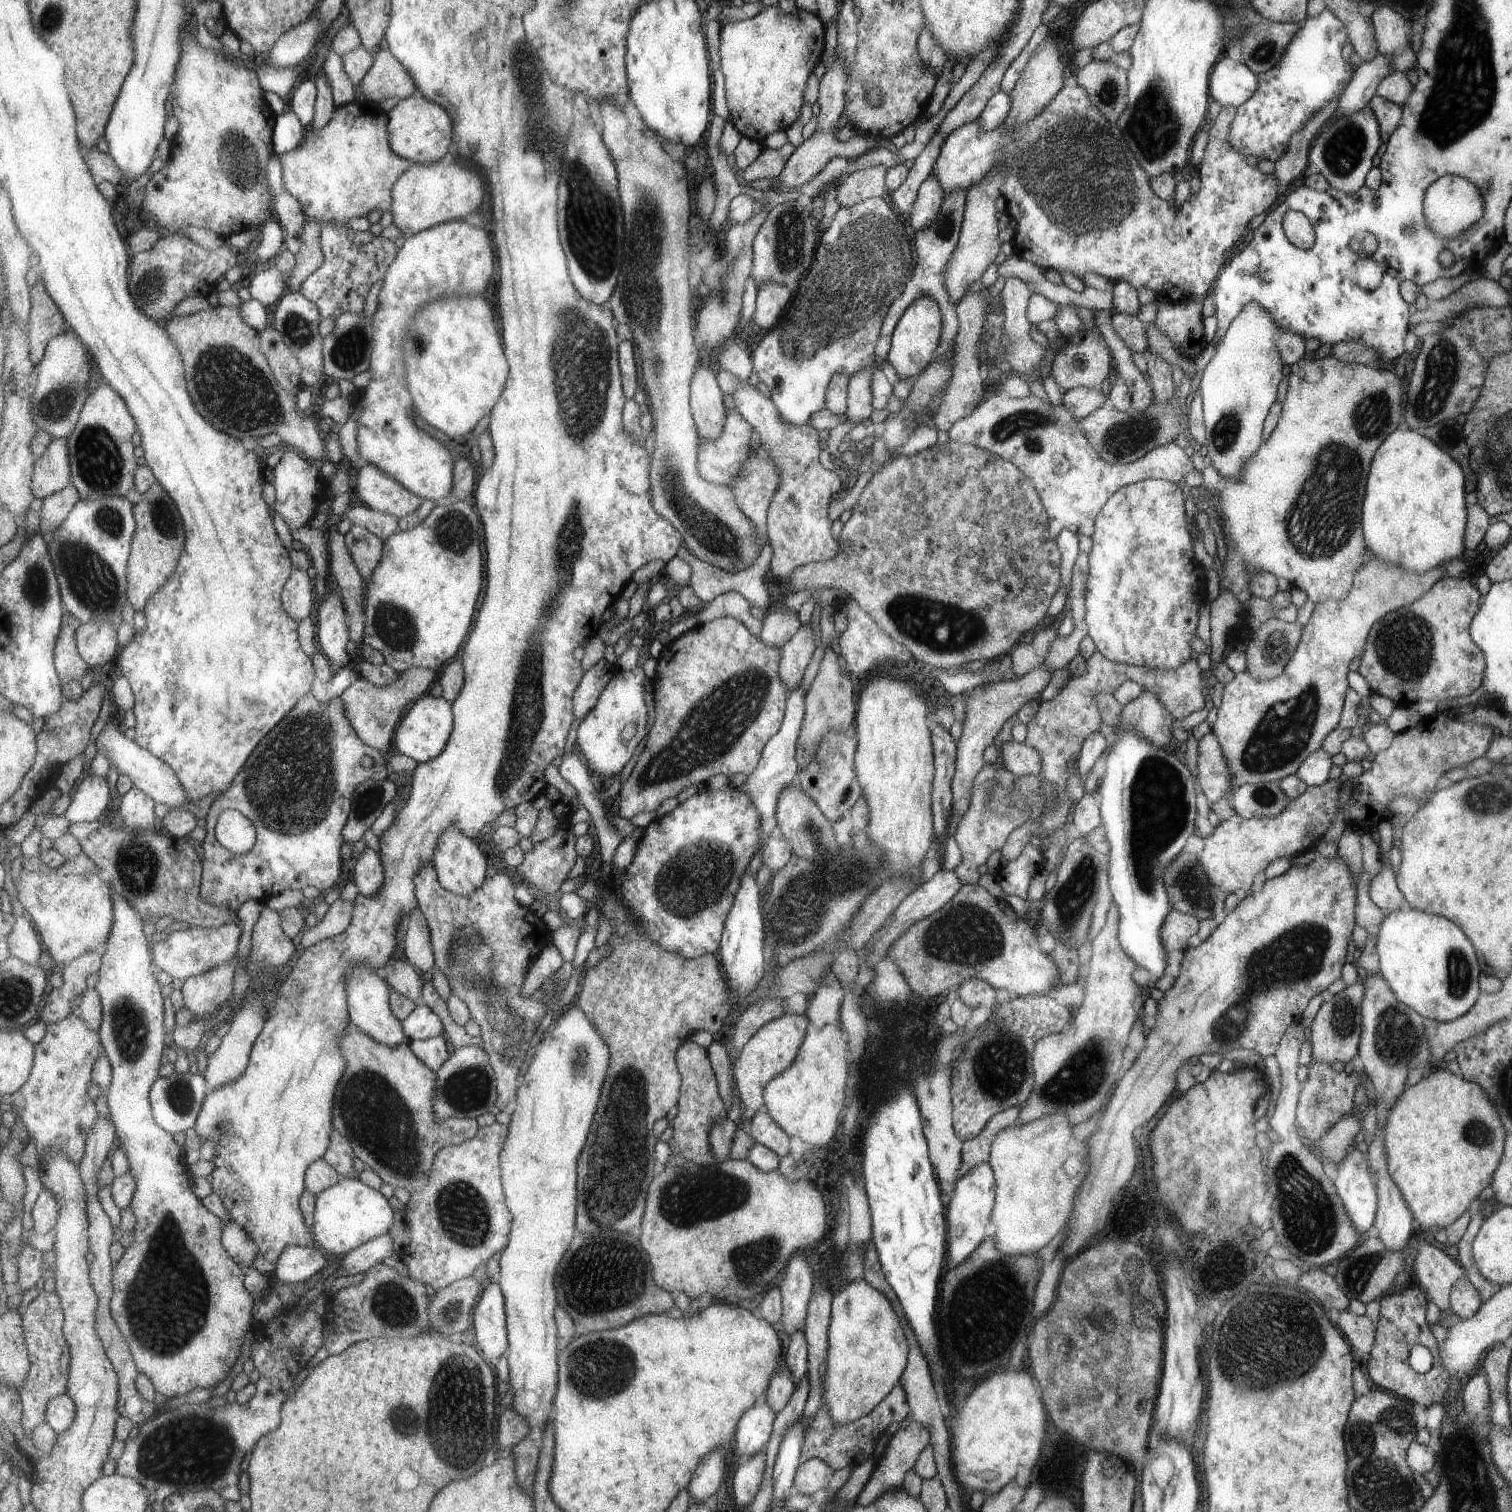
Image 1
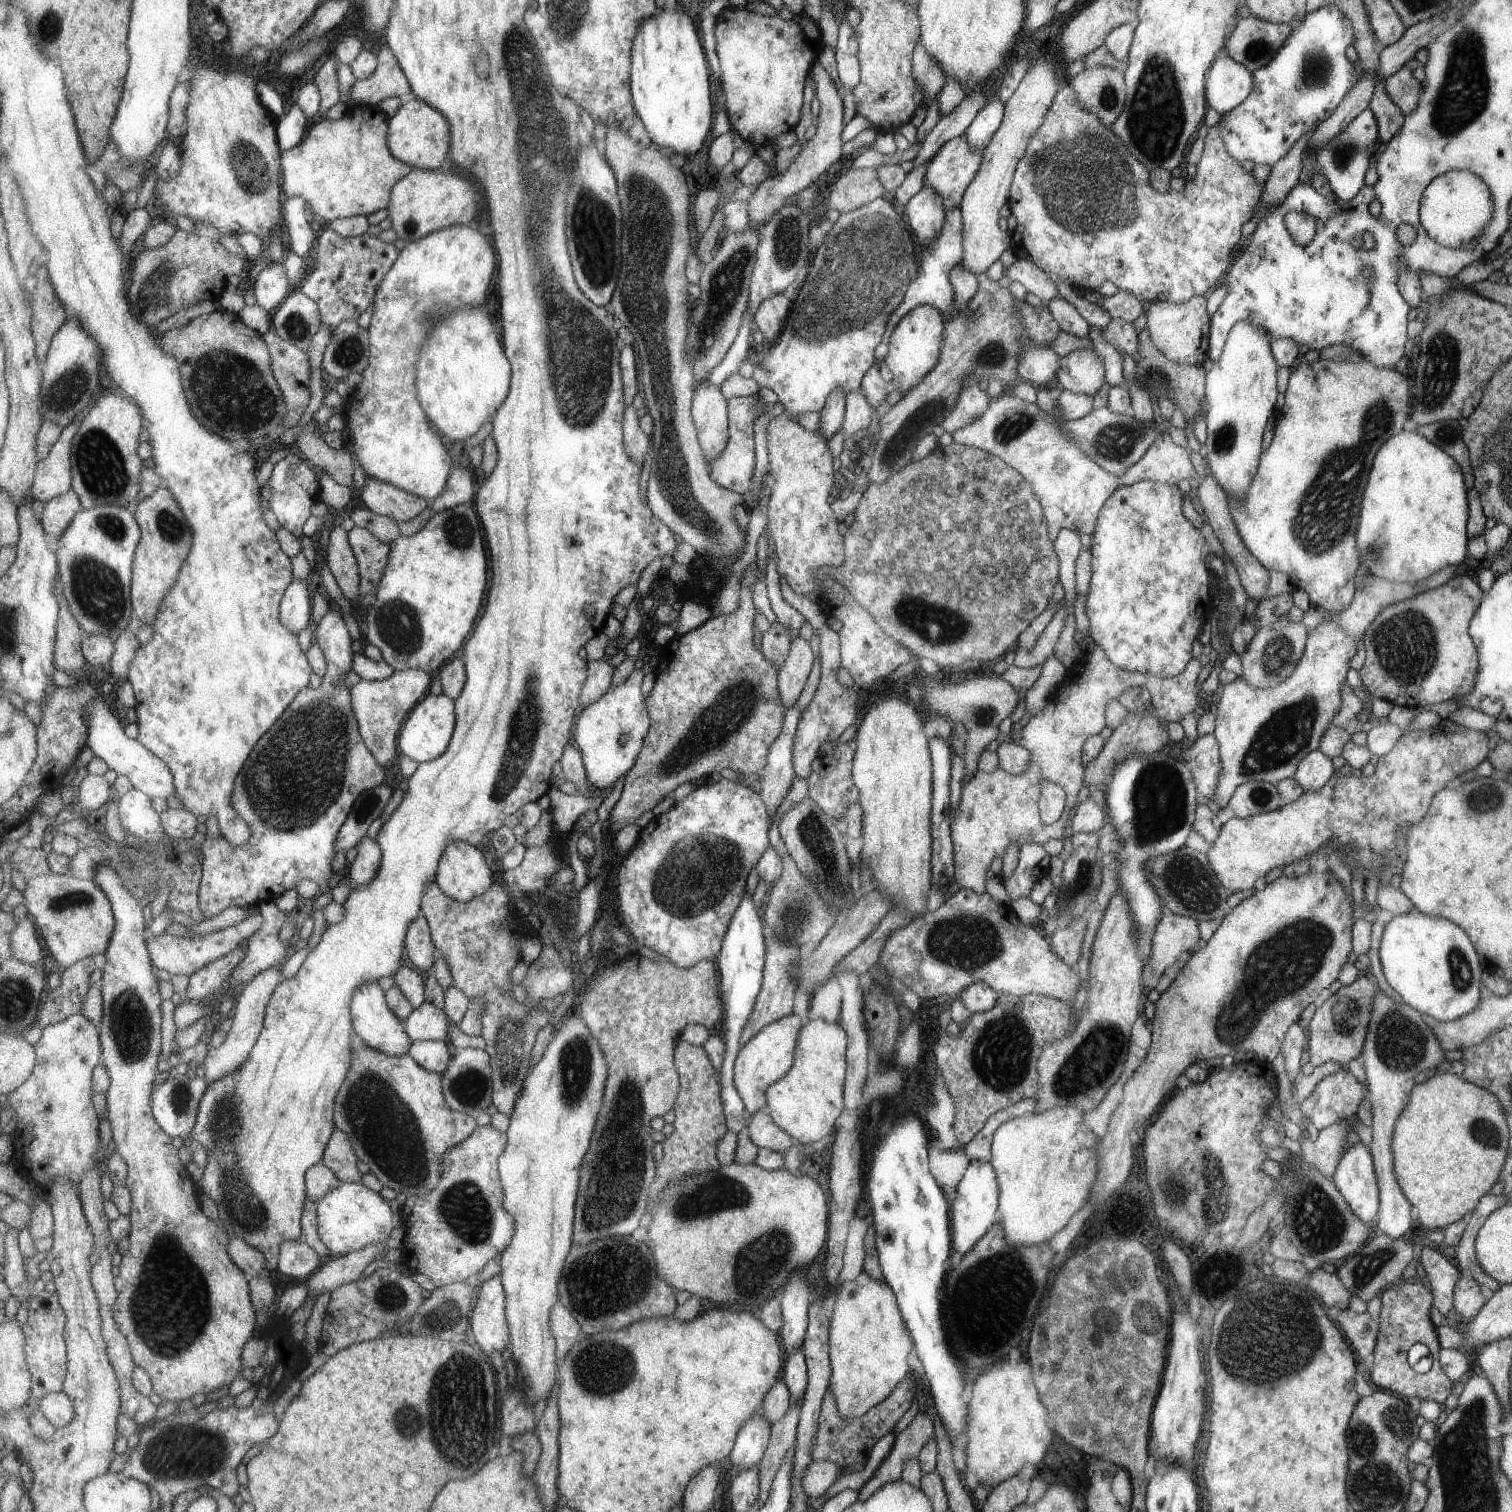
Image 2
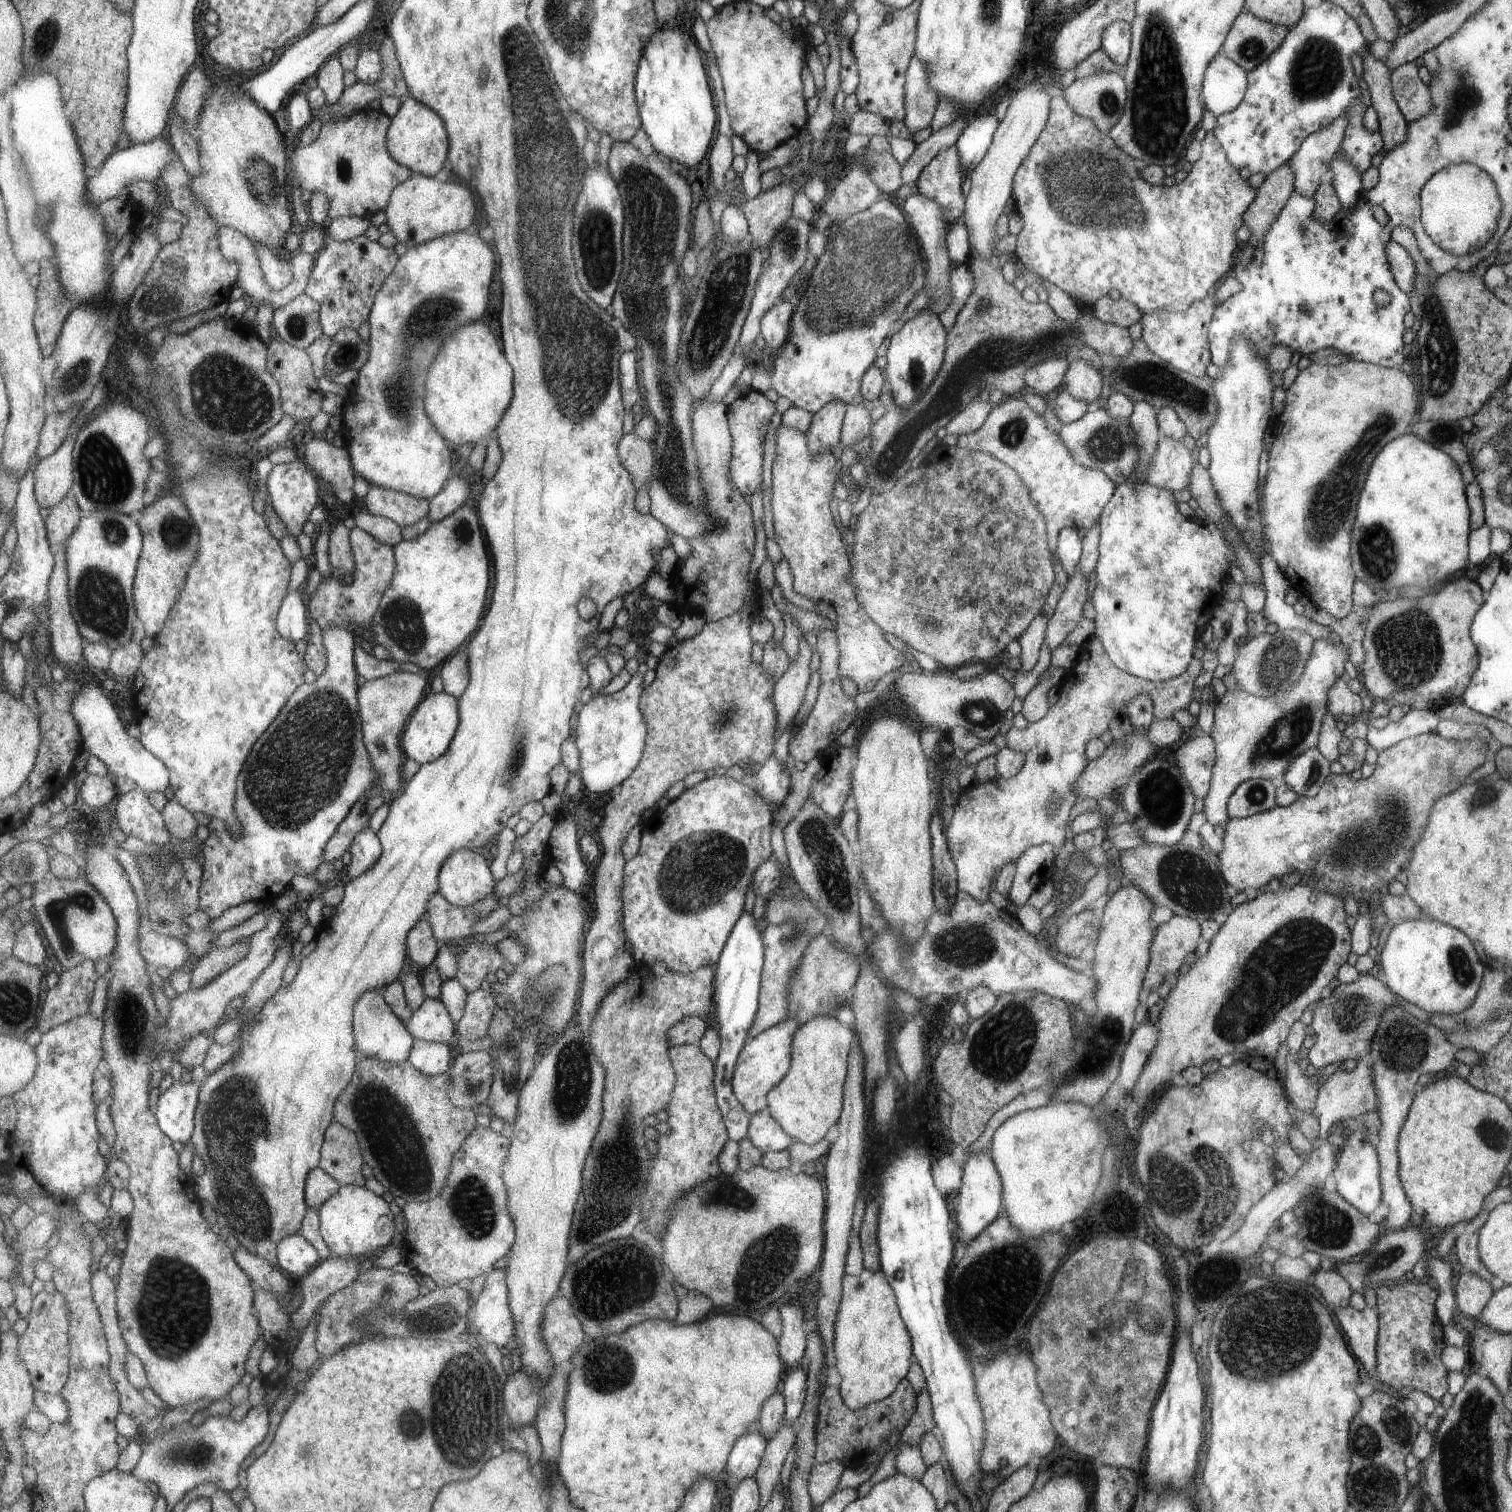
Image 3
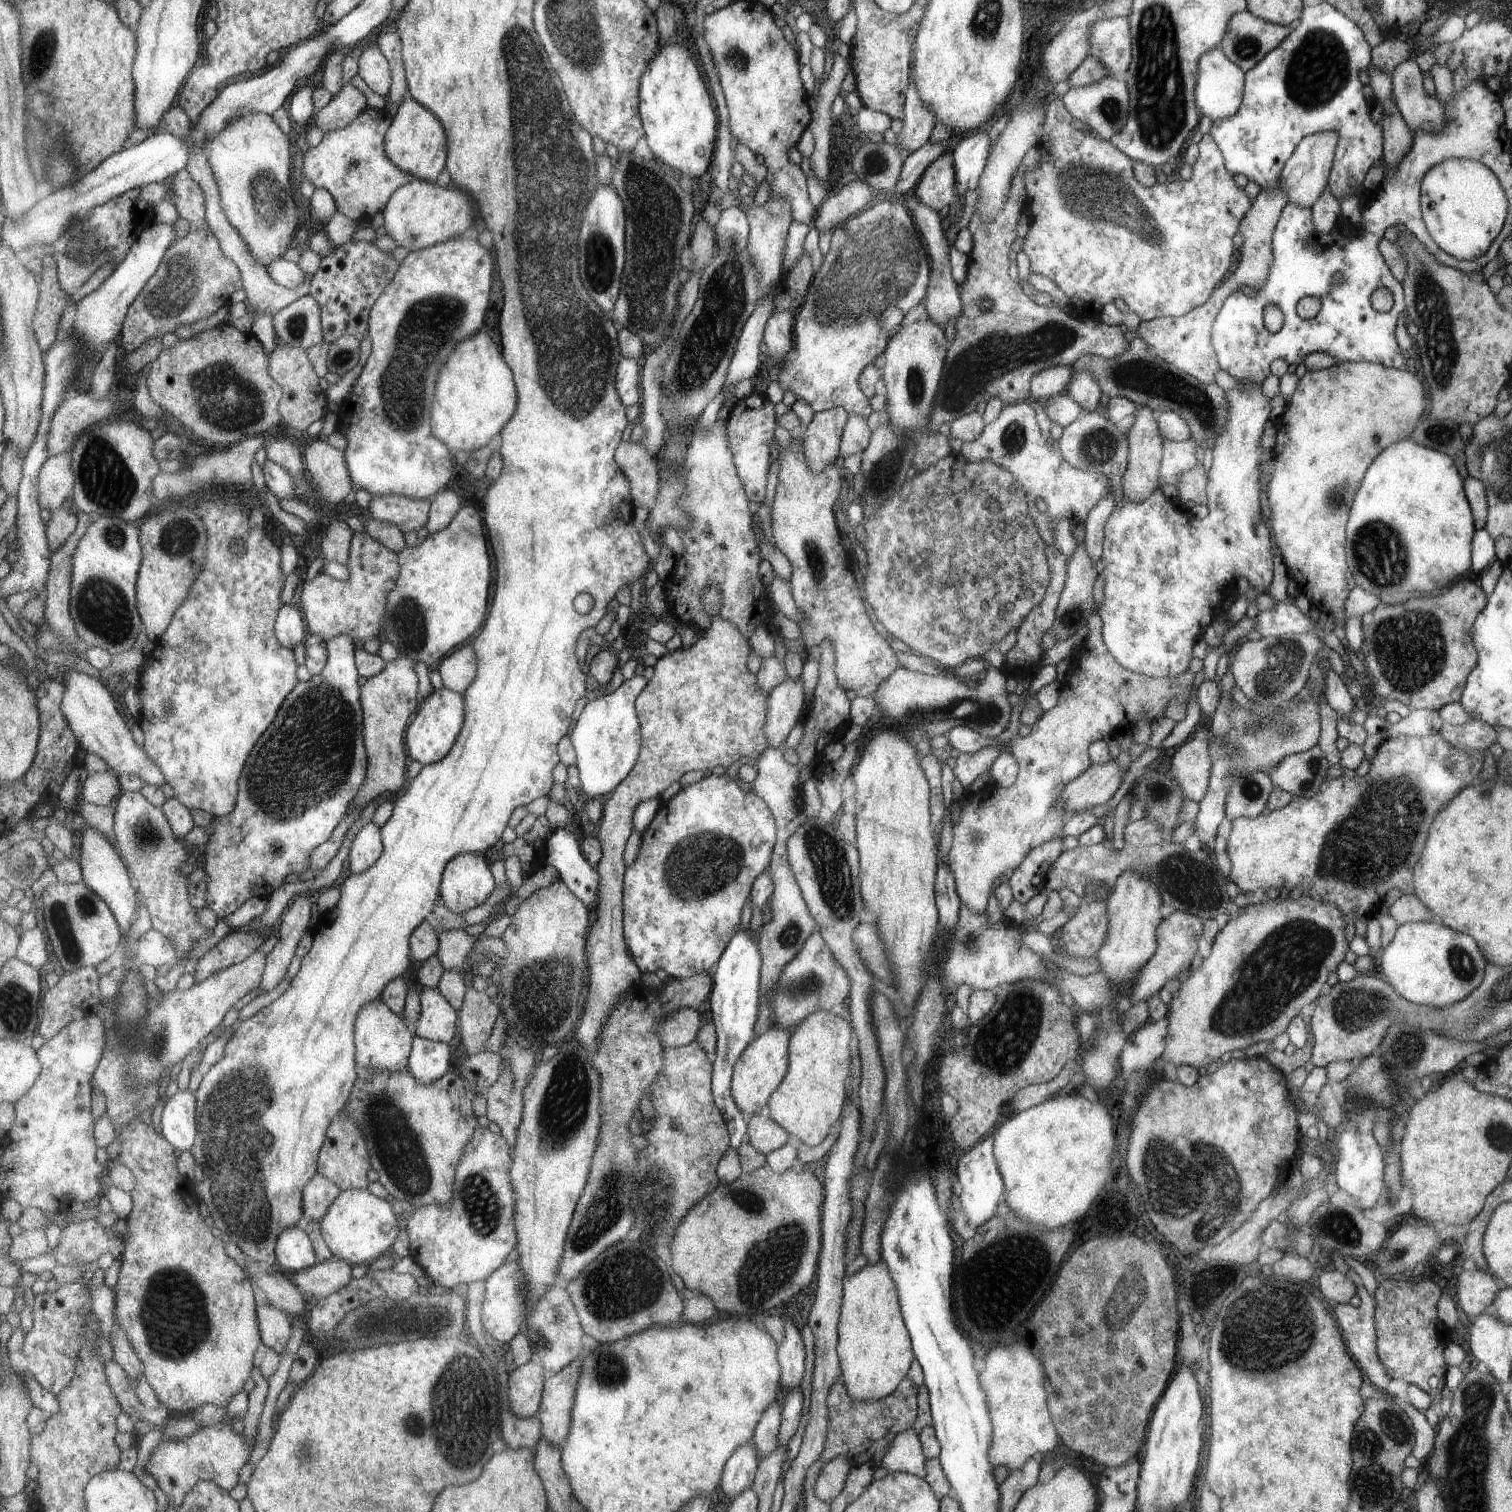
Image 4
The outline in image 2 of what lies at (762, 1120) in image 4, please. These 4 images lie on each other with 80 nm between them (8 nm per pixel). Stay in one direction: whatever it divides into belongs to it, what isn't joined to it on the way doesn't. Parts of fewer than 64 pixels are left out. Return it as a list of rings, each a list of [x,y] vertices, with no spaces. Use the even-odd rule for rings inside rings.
[[[757,1111],[750,1115],[748,1132],[753,1144],[773,1152],[784,1153],[796,1140],[781,1130],[770,1117],[770,1114]]]

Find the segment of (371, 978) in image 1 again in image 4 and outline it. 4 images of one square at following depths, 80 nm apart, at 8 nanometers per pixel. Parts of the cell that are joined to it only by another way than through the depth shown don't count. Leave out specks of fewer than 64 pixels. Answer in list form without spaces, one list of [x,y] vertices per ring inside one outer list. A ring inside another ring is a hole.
[[[381,998],[366,1004],[356,1020],[355,1029],[357,1056],[356,1062],[360,1071],[369,1068],[389,1072],[408,1070],[415,1032],[404,1017],[393,1012]]]

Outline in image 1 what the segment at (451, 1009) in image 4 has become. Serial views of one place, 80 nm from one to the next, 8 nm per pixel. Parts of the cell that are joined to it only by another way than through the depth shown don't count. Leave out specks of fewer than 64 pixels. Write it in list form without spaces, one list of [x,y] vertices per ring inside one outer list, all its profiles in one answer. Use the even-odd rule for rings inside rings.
[[[419,1004],[402,1023],[411,1043],[445,1034],[443,1019],[428,1004]]]

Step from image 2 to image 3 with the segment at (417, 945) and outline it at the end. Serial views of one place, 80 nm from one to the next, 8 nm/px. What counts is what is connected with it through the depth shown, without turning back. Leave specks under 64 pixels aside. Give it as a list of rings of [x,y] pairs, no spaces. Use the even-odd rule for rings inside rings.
[[[422,918],[408,936],[407,946],[411,960],[426,971],[431,967],[440,951],[441,944],[436,939],[432,924]]]

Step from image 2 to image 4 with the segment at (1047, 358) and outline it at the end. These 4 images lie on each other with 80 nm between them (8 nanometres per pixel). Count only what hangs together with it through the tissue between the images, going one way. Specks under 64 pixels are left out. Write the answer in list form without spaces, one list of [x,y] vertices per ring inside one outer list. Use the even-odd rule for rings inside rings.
[[[1054,366],[1039,371],[1030,380],[1031,397],[1039,400],[1065,392],[1070,375],[1071,368],[1066,366]]]

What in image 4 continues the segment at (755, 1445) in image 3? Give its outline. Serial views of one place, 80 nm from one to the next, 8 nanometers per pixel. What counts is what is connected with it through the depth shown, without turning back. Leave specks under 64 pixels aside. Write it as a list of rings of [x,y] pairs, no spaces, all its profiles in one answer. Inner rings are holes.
[[[752,1441],[738,1446],[726,1460],[721,1476],[721,1490],[724,1496],[733,1500],[743,1489],[752,1485],[758,1460]]]

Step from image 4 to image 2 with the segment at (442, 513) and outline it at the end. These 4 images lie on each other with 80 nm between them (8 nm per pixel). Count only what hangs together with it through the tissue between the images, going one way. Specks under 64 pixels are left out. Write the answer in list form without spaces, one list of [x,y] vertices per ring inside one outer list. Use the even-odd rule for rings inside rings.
[[[457,467],[451,471],[445,490],[433,500],[431,508],[434,514],[445,509],[455,508],[463,503],[471,503],[476,496],[473,474],[465,468]]]

